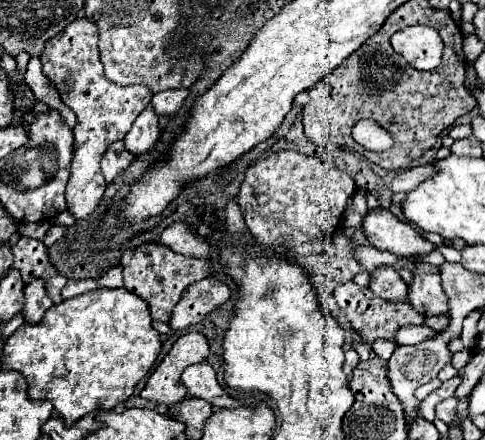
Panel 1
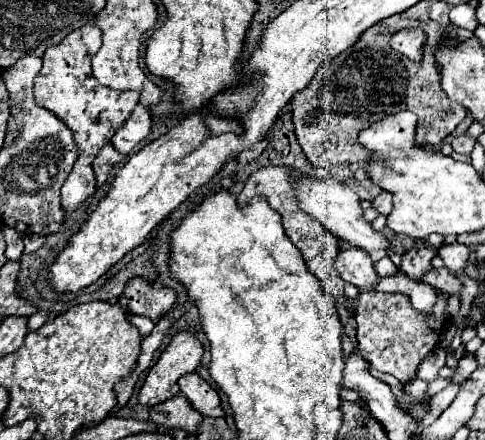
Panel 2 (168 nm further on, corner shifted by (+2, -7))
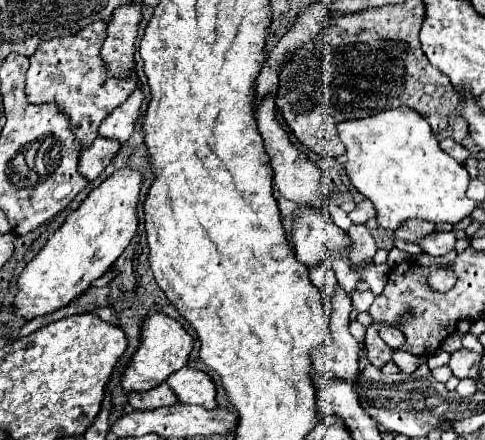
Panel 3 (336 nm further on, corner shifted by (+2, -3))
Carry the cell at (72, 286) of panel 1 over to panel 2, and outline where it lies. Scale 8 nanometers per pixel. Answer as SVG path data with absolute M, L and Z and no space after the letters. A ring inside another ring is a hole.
M39 311L31 316L28 319L28 329L30 331L36 331L44 323L50 320L51 316L45 311Z

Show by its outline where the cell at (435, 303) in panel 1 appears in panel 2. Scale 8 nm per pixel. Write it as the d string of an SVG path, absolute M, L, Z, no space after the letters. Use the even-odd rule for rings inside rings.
M417 241L415 247L403 255L401 273L405 273L415 283L421 283L421 277L431 269L431 259L437 255L437 249L427 245L425 241Z

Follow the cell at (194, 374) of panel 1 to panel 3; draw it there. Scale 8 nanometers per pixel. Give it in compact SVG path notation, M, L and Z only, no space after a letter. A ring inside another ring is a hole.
M183 367L167 379L167 385L175 391L177 399L183 401L183 403L201 405L201 407L207 407L207 409L217 407L215 383L207 373L203 373L199 369Z

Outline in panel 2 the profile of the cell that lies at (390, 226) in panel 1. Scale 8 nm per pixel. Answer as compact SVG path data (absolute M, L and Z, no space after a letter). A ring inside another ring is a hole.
M303 177L299 181L299 207L305 213L309 213L311 217L319 219L321 225L325 225L339 239L347 241L353 247L359 247L359 249L363 249L367 253L371 253L371 251L389 251L391 249L389 239L381 231L375 231L373 225L363 219L363 209L359 205L357 193L353 193L349 187L345 187L343 183L339 183L339 181L331 179L331 177L329 179Z

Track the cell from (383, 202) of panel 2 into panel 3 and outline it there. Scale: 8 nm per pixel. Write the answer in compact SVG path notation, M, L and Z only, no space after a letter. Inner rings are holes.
M361 201L351 213L349 213L349 219L355 223L355 225L359 225L359 223L365 223L365 221L369 221L369 219L373 219L375 217L375 207L371 205L371 201Z

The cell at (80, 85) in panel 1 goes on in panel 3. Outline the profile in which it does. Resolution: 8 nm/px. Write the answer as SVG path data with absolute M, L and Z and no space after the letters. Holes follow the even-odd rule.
M95 21L75 35L41 41L29 57L25 95L29 103L57 103L71 117L71 131L81 145L93 143L99 135L97 125L109 111L119 107L137 87L131 77L109 75L101 59L101 45L107 37L107 23Z

